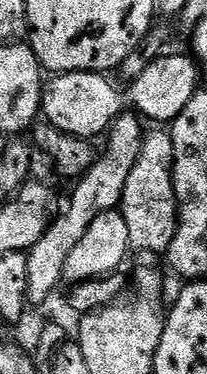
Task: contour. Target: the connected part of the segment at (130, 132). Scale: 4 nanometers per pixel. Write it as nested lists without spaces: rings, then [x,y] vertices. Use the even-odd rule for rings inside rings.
[[[122,112],[117,115],[107,131],[105,139],[109,139],[105,142],[105,151],[102,154],[100,151],[93,165],[76,179],[77,187],[66,200],[65,211],[50,221],[49,229],[39,240],[39,244],[35,244],[27,252],[27,292],[34,307],[43,305],[56,292],[57,285],[62,285],[67,260],[70,259],[71,252],[82,243],[91,224],[108,210],[120,207],[123,188],[131,177],[131,168],[135,168],[135,160],[139,160],[139,152],[143,148],[145,134],[141,125],[142,119],[136,113]]]

